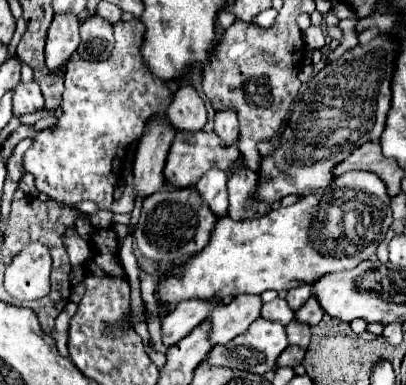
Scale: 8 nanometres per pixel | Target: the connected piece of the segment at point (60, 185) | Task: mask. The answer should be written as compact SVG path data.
M140 20L114 24L116 46L112 56L105 61L70 61L66 64L62 116L54 128L42 130L34 138L34 146L24 154L24 170L34 174L36 190L58 200L62 204L78 204L82 200L96 202L102 210L110 210L114 204L114 186L122 172L122 162L128 146L144 132L146 120L154 112L166 110L172 100L172 92L160 82L146 66L140 50L144 44L144 24Z

